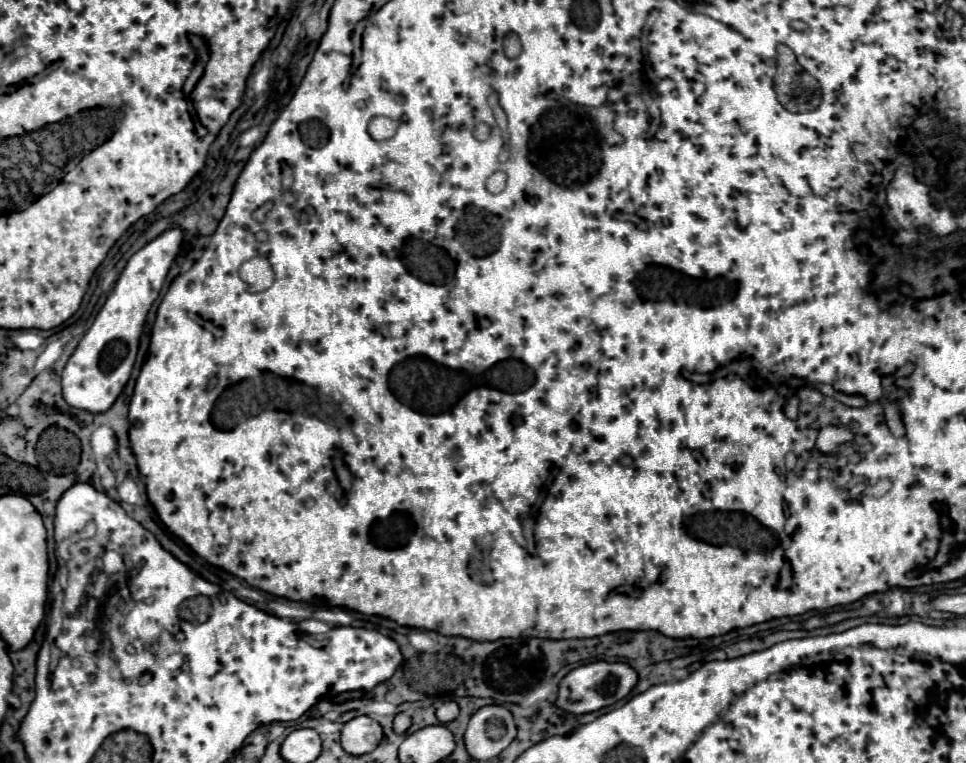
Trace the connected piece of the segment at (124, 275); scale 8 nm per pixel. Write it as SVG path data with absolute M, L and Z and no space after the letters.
M169 228L127 260L127 266L123 268L115 288L107 296L107 302L99 310L89 332L81 338L79 346L75 348L73 356L69 358L61 374L63 398L67 400L69 406L95 414L105 412L123 392L135 364L139 336L147 312L163 288L165 276L181 250L181 242L183 242L183 230Z

